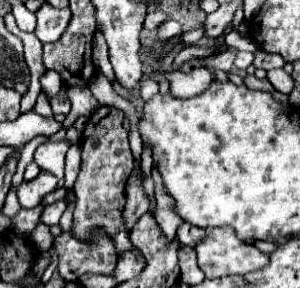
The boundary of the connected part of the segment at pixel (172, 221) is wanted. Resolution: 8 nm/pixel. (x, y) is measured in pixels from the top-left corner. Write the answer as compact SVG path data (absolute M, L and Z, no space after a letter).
M152 170L152 178L154 178L154 186L156 186L156 200L158 200L158 210L156 210L156 222L162 228L164 236L168 242L174 242L176 238L176 228L178 224L182 224L178 220L178 216L174 214L174 210L170 210L170 198L166 198L164 190L162 190L162 178L158 178L158 172Z

